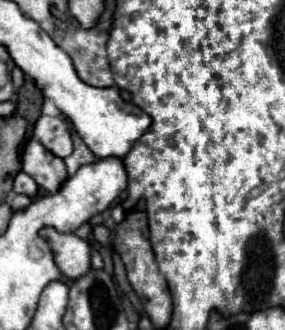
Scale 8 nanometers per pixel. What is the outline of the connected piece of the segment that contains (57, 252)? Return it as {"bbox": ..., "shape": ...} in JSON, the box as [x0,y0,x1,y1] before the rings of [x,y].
{"bbox":[38,227,90,279],"shape":[[[52,227],[40,229],[38,235],[50,245],[56,267],[64,277],[78,279],[82,273],[86,273],[90,267],[90,245],[84,239],[72,233],[60,233]]]}

